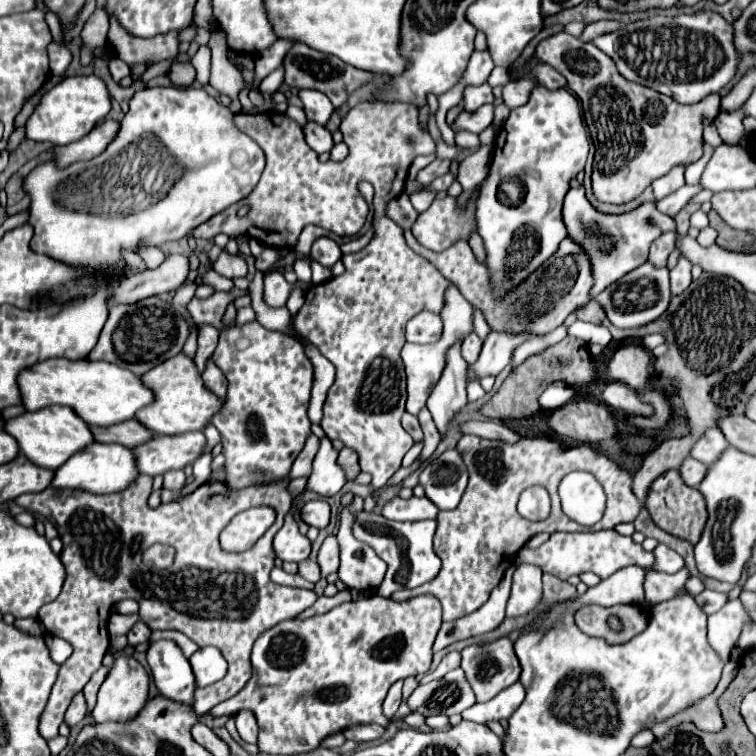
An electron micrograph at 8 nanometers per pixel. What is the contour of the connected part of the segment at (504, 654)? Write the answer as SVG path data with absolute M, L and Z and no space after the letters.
M502 637L490 645L470 645L462 651L462 669L466 673L466 679L476 695L476 701L488 701L494 695L498 695L502 689L510 687L520 679L520 663L514 653L514 643L508 637Z

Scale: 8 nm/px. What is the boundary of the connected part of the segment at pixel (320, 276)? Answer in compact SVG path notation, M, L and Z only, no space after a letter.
M308 255L308 261L310 261L310 269L312 269L312 283L318 285L318 283L324 283L324 281L330 281L332 279L332 273L328 267L320 265L320 263L314 263L314 259Z

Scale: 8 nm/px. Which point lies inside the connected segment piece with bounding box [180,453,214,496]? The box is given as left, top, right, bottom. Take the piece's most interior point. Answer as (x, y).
(202, 467)

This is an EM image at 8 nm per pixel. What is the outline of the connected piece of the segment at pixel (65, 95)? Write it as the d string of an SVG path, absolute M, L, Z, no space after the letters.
M74 75L60 81L56 87L44 93L34 113L26 121L26 137L34 141L48 141L52 145L68 145L92 131L112 109L112 97L108 85L98 75Z

